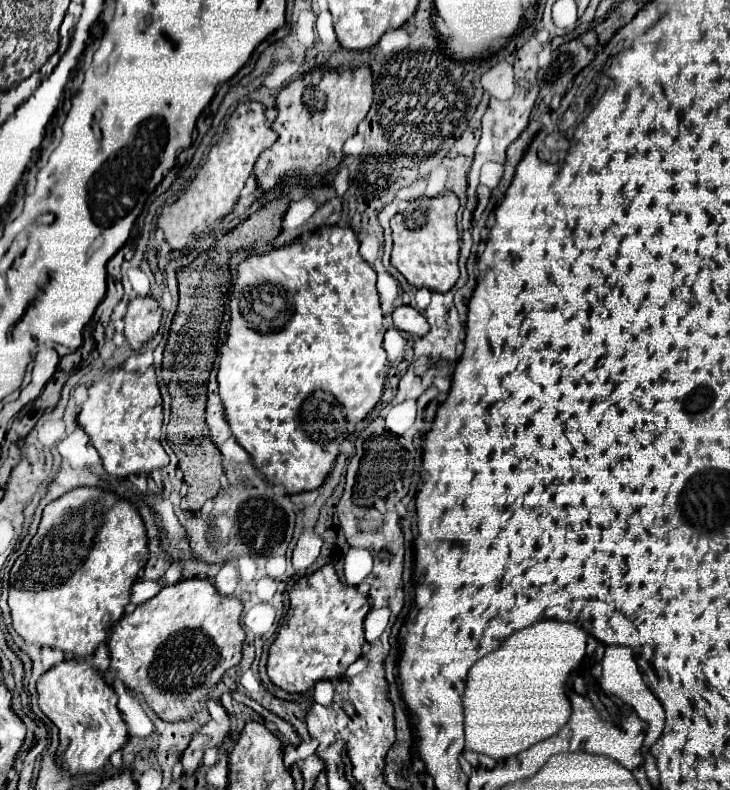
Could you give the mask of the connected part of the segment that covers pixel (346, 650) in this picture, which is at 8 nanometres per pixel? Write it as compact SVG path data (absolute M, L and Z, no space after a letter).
M326 564L324 568L316 570L314 574L308 574L304 578L300 578L292 592L290 592L290 610L286 614L286 622L280 626L278 630L278 636L276 640L272 642L270 646L270 652L268 652L268 662L266 662L266 672L270 676L270 680L290 692L290 694L296 694L296 692L308 692L310 688L314 688L316 682L320 680L338 680L344 676L346 668L358 660L364 652L364 618L366 614L370 612L370 606L368 606L368 600L364 594L360 594L356 588L352 586L346 586L338 580L336 572L334 572L334 566L332 564Z

